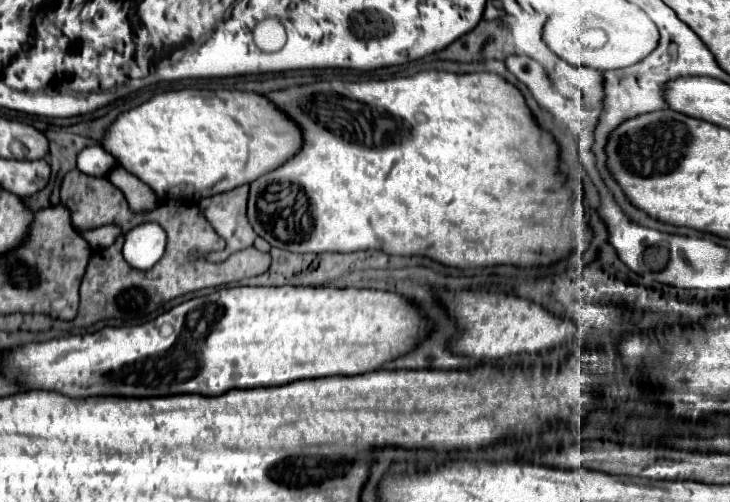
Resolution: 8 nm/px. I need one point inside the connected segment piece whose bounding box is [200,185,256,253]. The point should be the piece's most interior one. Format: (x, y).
(227, 212)

